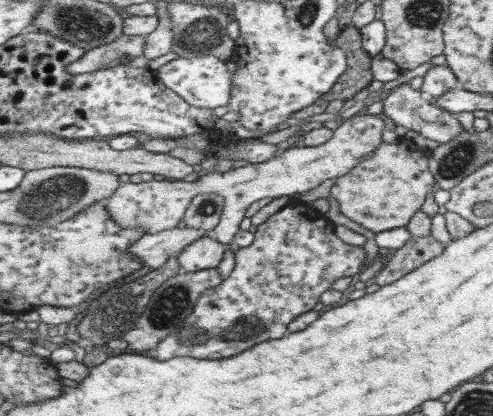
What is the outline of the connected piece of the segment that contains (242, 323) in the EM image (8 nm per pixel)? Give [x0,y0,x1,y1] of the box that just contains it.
[156,203,365,360]

